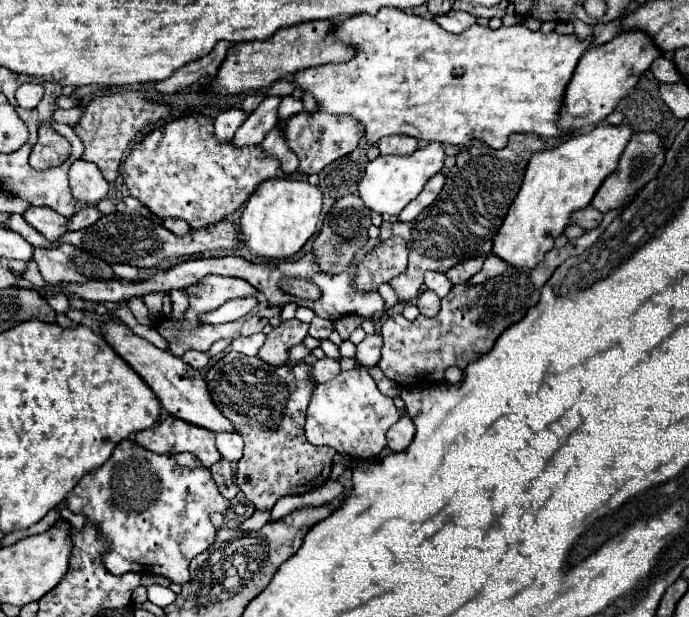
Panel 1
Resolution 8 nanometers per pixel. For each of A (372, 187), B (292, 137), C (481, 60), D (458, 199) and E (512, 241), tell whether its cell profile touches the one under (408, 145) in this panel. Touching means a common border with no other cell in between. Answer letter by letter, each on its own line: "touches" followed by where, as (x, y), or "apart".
A: touches (400, 154)
B: apart
C: touches (396, 134)
D: apart
E: apart

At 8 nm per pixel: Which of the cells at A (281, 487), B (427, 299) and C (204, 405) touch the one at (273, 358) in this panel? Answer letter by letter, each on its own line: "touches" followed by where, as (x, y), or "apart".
A: touches (270, 364)
B: apart
C: apart

